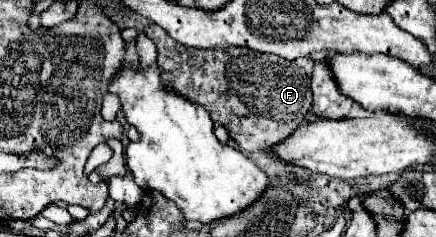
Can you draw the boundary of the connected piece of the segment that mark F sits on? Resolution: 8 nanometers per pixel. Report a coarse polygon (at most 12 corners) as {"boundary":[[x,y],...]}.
{"boundary":[[156,27],[162,83],[240,151],[310,113],[314,61],[190,49]]}

